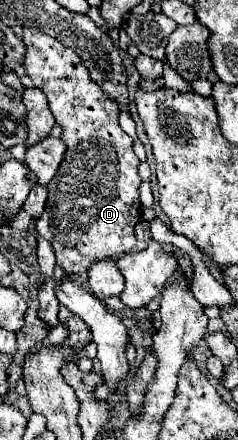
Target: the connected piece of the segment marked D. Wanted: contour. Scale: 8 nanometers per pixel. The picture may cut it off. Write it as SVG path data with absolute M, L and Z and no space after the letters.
M35 27L24 28L22 41L26 45L26 55L22 67L36 87L40 87L50 103L50 111L56 123L62 127L62 139L66 143L64 159L58 167L58 173L48 183L48 203L44 213L36 219L36 231L48 239L56 251L56 263L64 267L70 275L84 273L90 265L102 259L118 259L120 255L132 251L136 245L134 227L140 223L140 175L138 175L138 157L132 151L132 139L118 125L118 105L102 91L96 89L88 69L82 65L80 57L57 39L38 31Z

